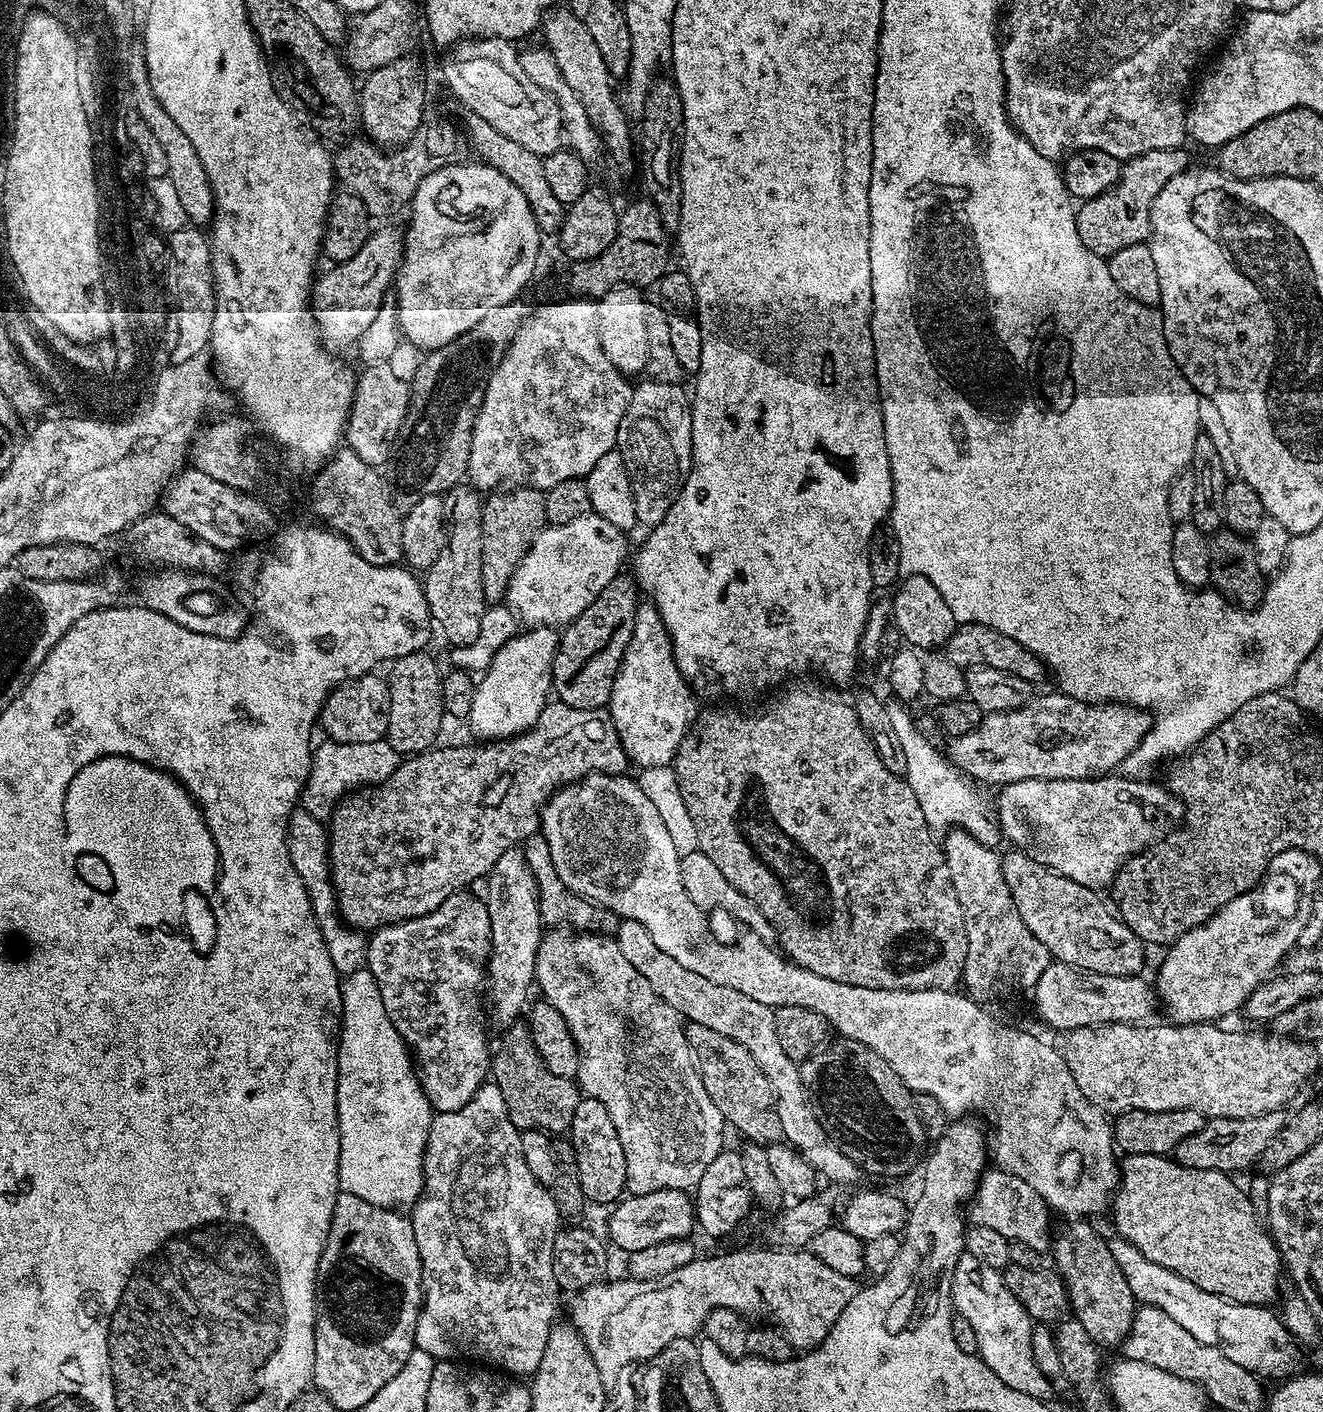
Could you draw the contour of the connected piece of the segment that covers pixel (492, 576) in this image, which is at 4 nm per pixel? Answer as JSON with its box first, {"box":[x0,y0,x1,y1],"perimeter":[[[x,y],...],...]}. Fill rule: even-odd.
{"box":[482,487,545,601],"perimeter":[[[513,487],[511,490],[496,490],[492,496],[483,501],[484,513],[482,514],[482,586],[484,587],[485,601],[503,601],[508,591],[508,583],[514,574],[516,565],[524,557],[532,537],[545,527],[544,519],[544,492],[539,488]]]}

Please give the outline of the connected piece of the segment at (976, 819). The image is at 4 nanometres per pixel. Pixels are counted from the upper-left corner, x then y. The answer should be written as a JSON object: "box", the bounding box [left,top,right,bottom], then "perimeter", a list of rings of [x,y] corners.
{"box":[883,694,1002,845],"perimeter":[[[890,694],[883,701],[893,729],[901,739],[902,752],[906,756],[905,779],[914,790],[927,824],[934,830],[962,828],[982,844],[997,845],[1002,833],[997,819],[990,816],[988,802],[983,794],[975,790],[976,786],[952,764],[941,749],[939,751],[934,746],[931,737],[918,730],[913,713],[910,714],[910,708],[901,699]]]}

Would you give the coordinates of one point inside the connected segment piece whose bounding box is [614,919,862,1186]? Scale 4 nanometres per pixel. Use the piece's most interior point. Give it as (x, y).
(731, 1013)

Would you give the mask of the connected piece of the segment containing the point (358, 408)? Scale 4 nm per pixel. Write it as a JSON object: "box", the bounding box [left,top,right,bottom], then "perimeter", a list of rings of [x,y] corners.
{"box":[346,363,409,466],"perimeter":[[[391,363],[367,365],[356,381],[356,393],[346,425],[346,444],[367,464],[384,466],[387,460],[389,463],[408,413],[409,381],[403,380],[392,367]]]}

